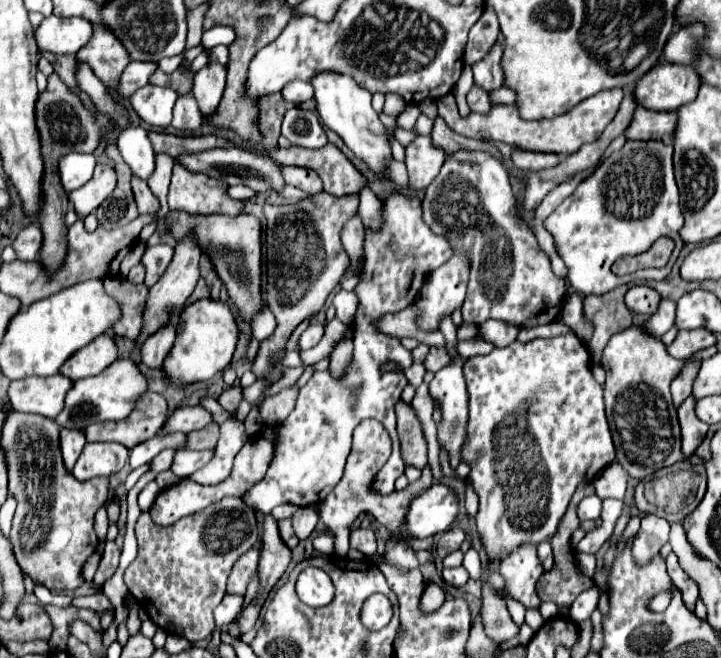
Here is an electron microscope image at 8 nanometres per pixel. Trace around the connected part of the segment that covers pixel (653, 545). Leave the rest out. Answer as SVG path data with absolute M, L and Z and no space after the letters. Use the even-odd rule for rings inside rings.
M644 515L642 527L632 541L632 557L636 565L644 565L654 555L658 555L662 545L668 543L668 533L670 533L670 525L666 519L656 515Z

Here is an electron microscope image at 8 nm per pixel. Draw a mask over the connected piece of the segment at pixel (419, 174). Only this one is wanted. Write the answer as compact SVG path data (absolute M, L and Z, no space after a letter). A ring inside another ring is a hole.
M418 135L408 147L406 147L406 167L410 175L410 185L420 191L432 183L432 179L438 175L442 163L446 159L446 153L442 147L432 145L430 135Z

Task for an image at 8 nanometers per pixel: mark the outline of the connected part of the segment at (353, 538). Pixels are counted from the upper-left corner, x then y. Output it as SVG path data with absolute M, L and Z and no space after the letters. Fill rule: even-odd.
M354 529L350 533L350 547L364 553L364 555L374 555L376 553L376 537L372 529Z

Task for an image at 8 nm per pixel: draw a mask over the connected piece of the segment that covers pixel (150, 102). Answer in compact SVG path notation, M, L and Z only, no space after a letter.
M144 85L140 91L132 93L128 97L132 109L150 125L154 127L166 127L172 121L172 109L178 99L178 93L170 87L156 87L156 85Z

